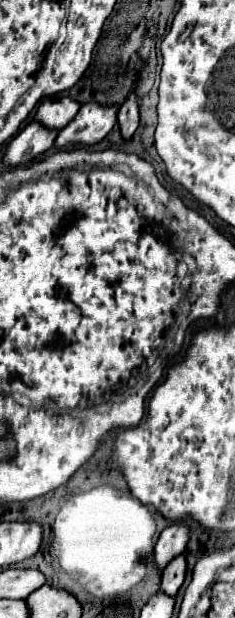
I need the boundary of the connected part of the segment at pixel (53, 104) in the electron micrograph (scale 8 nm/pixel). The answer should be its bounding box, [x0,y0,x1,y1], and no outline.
[33,97,79,131]

